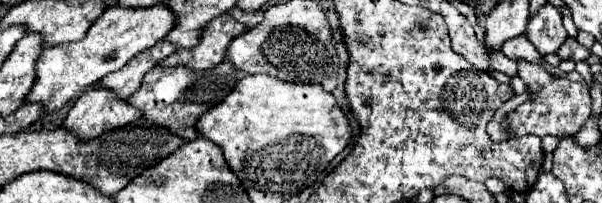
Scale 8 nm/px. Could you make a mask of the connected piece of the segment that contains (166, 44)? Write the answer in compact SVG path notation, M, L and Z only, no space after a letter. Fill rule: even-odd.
M158 41L158 45L138 53L138 57L130 59L126 67L122 67L120 71L116 73L110 73L110 77L104 77L100 81L102 87L106 89L112 89L116 91L120 97L128 99L134 91L140 89L140 83L142 83L142 77L152 69L156 67L162 59L166 59L168 55L172 55L174 51L178 51L178 45L174 45L172 41Z

